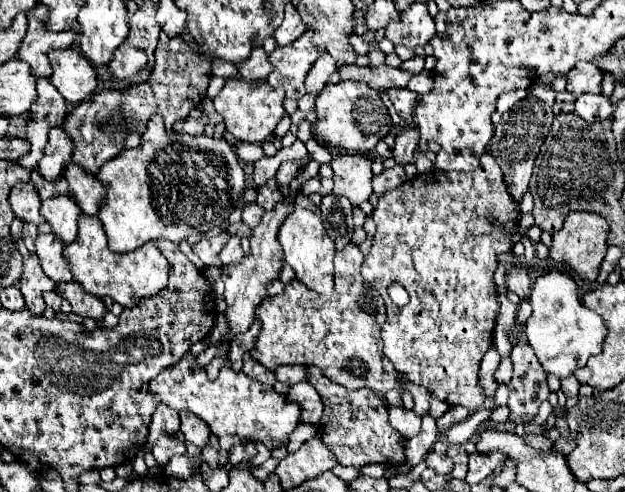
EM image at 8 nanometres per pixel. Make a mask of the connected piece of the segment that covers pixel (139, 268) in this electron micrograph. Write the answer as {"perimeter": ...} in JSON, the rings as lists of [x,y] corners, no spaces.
{"perimeter":[[[80,215],[78,219],[78,237],[74,243],[64,247],[64,259],[70,263],[74,281],[78,281],[84,291],[96,297],[112,297],[122,307],[132,307],[136,301],[148,295],[160,293],[168,285],[168,263],[164,255],[158,253],[154,241],[144,243],[142,247],[128,253],[114,253],[106,245],[104,229],[98,217]]]}

